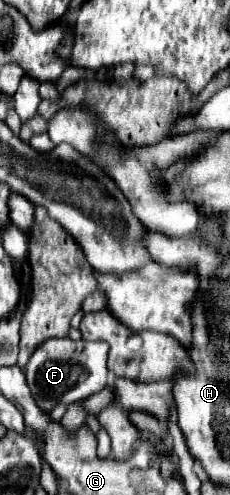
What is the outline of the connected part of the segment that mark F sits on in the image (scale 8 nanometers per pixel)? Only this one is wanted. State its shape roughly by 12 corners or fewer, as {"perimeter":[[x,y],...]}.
{"perimeter":[[48,339],[24,373],[44,409],[108,383],[108,343]]}

